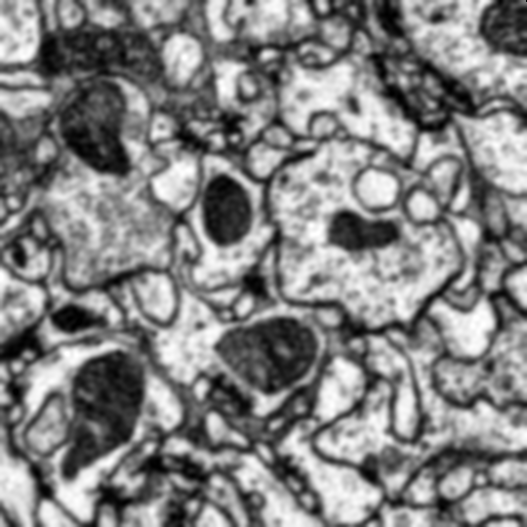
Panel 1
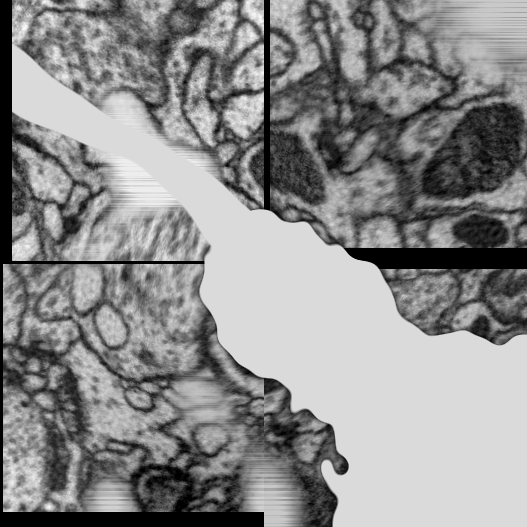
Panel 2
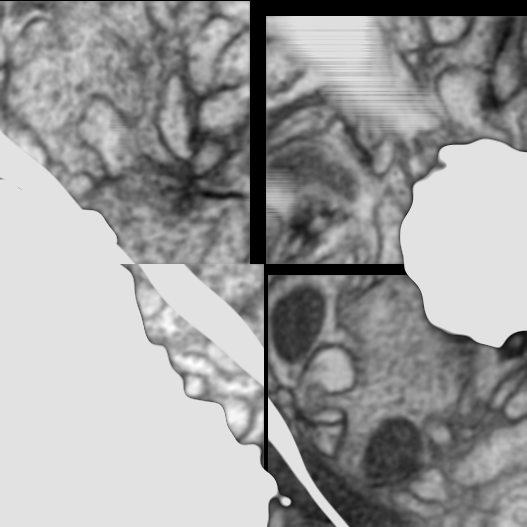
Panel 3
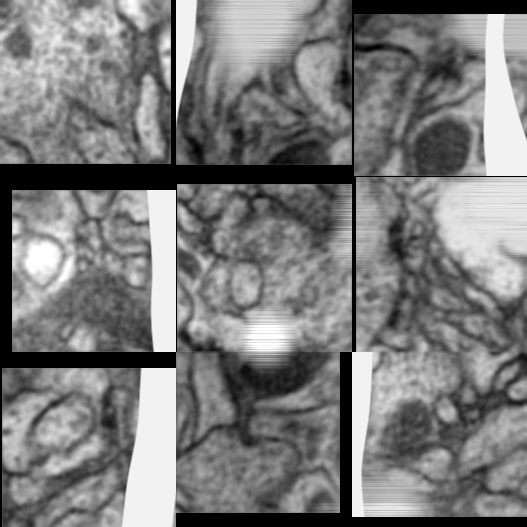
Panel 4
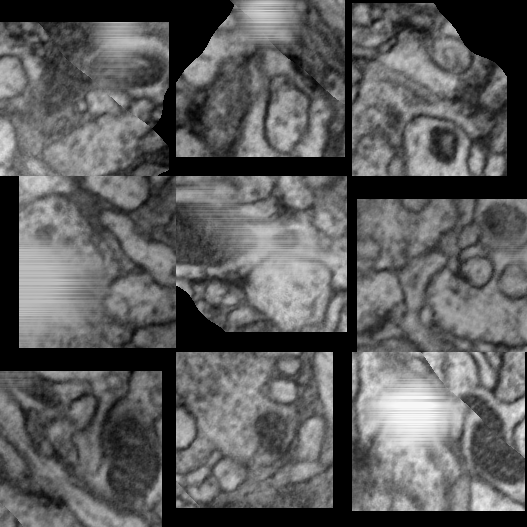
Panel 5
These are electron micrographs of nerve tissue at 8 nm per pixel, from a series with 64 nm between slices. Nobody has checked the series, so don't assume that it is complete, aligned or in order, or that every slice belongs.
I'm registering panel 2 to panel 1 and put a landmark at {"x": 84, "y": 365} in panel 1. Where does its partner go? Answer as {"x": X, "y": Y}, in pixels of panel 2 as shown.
{"x": 497, "y": 185}

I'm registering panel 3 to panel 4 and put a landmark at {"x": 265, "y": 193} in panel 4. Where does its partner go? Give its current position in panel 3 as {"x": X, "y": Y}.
{"x": 112, "y": 175}

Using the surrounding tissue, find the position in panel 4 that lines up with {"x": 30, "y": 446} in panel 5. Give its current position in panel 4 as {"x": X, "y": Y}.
{"x": 229, "y": 109}

